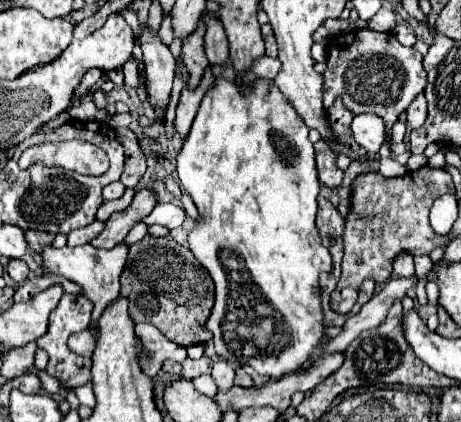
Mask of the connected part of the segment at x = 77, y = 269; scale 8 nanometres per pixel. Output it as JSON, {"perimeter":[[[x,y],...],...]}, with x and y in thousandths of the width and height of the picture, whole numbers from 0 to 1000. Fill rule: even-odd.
{"perimeter":[[[102,581],[98,595],[93,595],[93,628],[106,637],[106,647],[137,652],[137,656],[171,671],[180,680],[180,694],[202,718],[197,780],[210,775],[210,756],[219,751],[228,727],[258,704],[258,656],[262,656],[262,642],[271,633],[271,614],[275,614],[275,581],[254,581],[254,585],[236,590],[236,595],[210,590],[202,581],[137,585],[137,590],[119,590],[119,585]]]}

